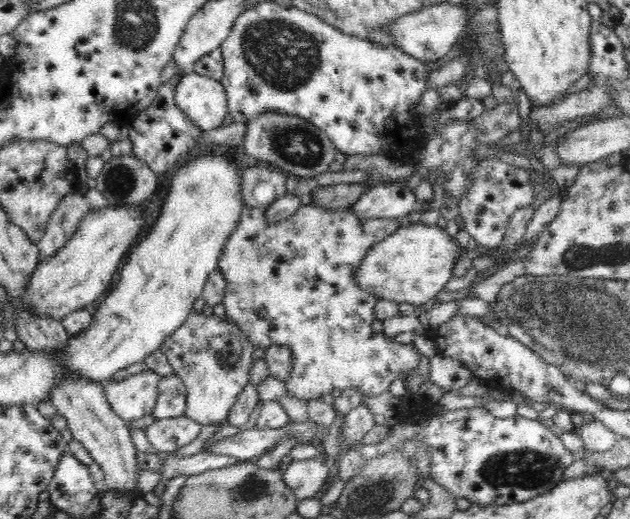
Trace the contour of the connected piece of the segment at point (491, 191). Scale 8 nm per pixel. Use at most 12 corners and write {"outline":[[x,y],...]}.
{"outline":[[483,159],[455,219],[481,250],[500,247],[534,201],[531,171]]}

